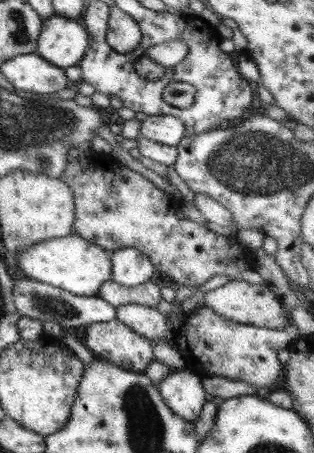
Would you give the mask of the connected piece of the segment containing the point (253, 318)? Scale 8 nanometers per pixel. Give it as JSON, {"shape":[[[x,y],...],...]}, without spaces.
{"shape":[[[228,280],[224,285],[202,295],[205,307],[234,323],[247,324],[272,330],[291,325],[279,297],[265,283],[250,284],[244,280]]]}

